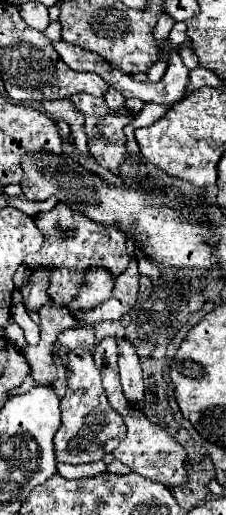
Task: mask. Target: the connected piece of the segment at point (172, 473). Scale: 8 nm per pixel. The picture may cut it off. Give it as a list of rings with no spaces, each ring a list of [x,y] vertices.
[[[107,336],[105,340],[101,340],[99,346],[97,346],[97,350],[95,350],[95,354],[93,354],[93,358],[95,358],[97,368],[101,370],[103,388],[107,392],[109,404],[123,418],[125,428],[127,428],[127,434],[121,440],[121,444],[115,448],[113,456],[119,462],[123,462],[125,466],[129,466],[135,474],[143,476],[143,478],[155,480],[155,482],[159,482],[159,484],[163,484],[167,488],[181,488],[181,486],[185,486],[187,484],[187,466],[185,466],[187,452],[185,452],[185,448],[175,438],[171,438],[171,434],[165,428],[153,424],[145,416],[145,412],[141,408],[137,408],[135,404],[131,404],[125,398],[125,394],[123,394],[123,390],[119,386],[119,368],[117,368],[117,346],[115,346],[115,338],[113,336]]]

